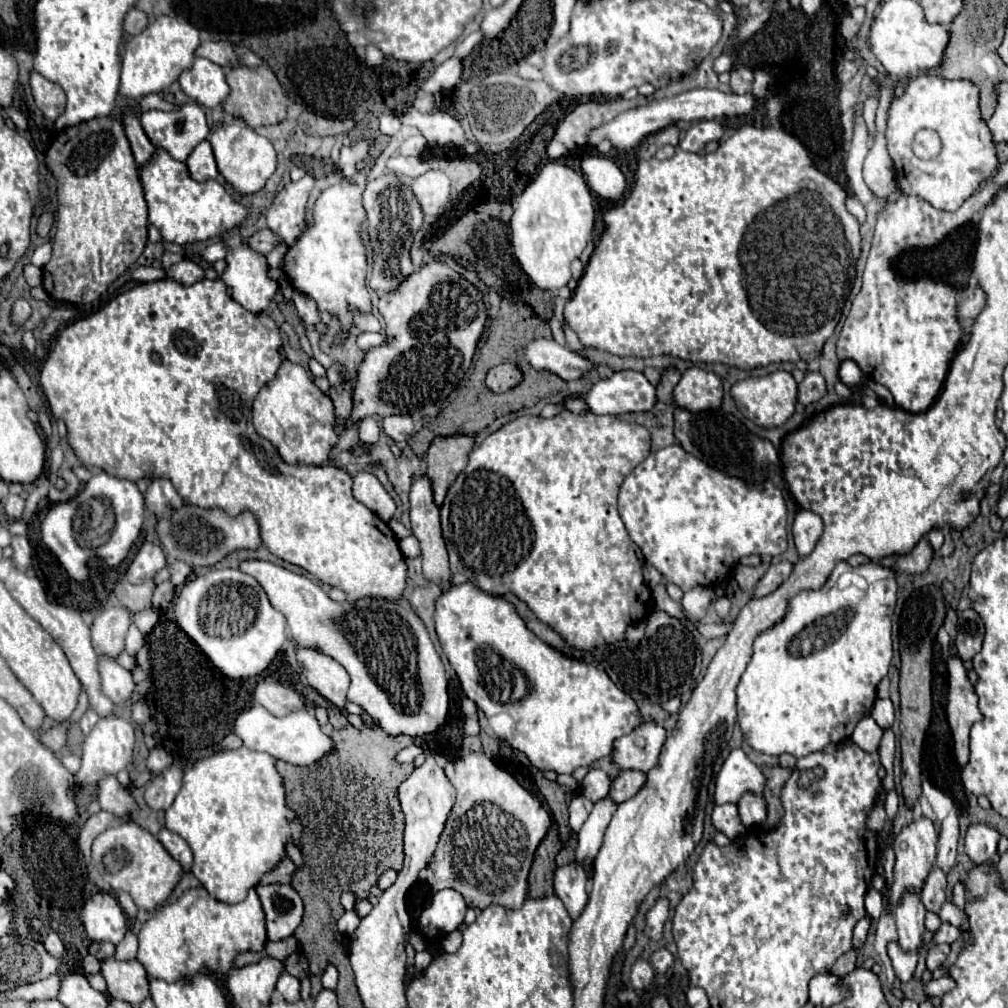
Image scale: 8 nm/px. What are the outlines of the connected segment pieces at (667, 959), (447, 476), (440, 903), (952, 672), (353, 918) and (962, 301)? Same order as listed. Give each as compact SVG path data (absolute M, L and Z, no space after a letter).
M661 947L661 949L657 949L653 955L651 955L651 965L659 971L659 973L665 973L671 965L673 965L673 955L671 955L671 951L667 951L665 947Z
M463 433L451 437L435 437L431 443L427 451L427 477L433 481L433 497L437 505L443 503L449 485L465 469L473 445L473 437Z
M455 889L437 891L429 903L429 907L419 915L419 929L427 939L437 939L455 931L465 917L467 905L461 893Z
M957 653L949 655L949 703L947 703L947 719L953 733L955 757L959 765L965 765L969 759L969 731L973 723L981 721L983 715L977 707L975 687L969 681L967 669Z
M354 910L345 911L345 913L337 921L338 931L347 936L351 935L359 926L360 918Z
M971 281L969 287L959 297L959 321L961 321L965 335L968 336L971 333L975 317L983 311L985 303L987 303L985 291L981 289L979 283L973 285Z

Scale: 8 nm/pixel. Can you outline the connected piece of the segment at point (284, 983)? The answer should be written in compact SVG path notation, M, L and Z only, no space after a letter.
M283 971L279 981L277 981L277 991L283 995L283 999L287 1003L295 1003L295 1001L301 999L301 981Z

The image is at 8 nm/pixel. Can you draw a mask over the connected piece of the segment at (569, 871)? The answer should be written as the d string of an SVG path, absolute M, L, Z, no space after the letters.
M579 863L557 867L555 871L555 895L567 907L567 913L577 919L587 905L587 875Z

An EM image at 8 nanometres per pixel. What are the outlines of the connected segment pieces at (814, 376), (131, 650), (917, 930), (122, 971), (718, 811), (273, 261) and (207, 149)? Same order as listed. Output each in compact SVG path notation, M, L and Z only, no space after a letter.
M805 373L803 383L799 383L799 403L801 405L811 405L815 401L819 401L825 395L825 379L821 373Z
M131 625L129 633L127 633L127 641L125 641L125 651L135 657L139 653L141 645L143 645L143 635L141 635L141 631L135 625Z
M905 893L903 901L899 903L899 907L895 907L893 915L897 921L899 945L903 947L903 951L921 953L925 947L923 943L925 909L923 909L923 903L919 901L919 895Z
M109 957L101 963L101 975L105 977L109 995L115 999L123 999L137 1007L145 997L149 997L147 971L137 959L119 961Z
M725 803L725 805L717 805L713 809L713 825L717 831L725 833L731 841L735 841L737 837L741 837L745 833L745 825L741 823L739 819L739 811L737 811L737 805L731 805L731 803Z
M277 245L277 247L267 255L267 263L269 263L269 267L281 267L285 251L287 251L287 245Z
M201 141L193 153L187 157L187 167L189 167L189 175L195 181L207 181L207 179L215 179L217 177L217 165L215 165L215 157L213 157L213 149L209 141Z

